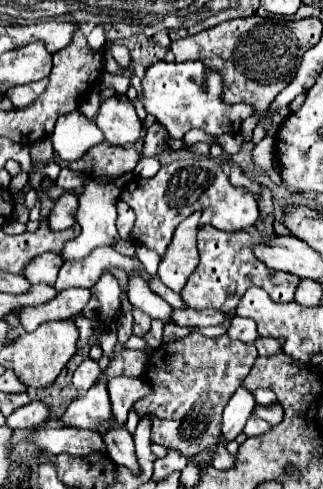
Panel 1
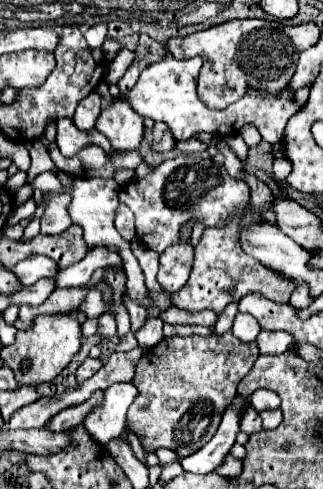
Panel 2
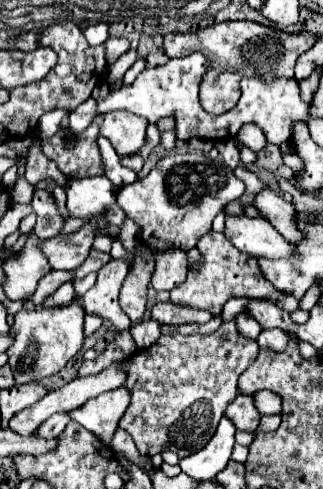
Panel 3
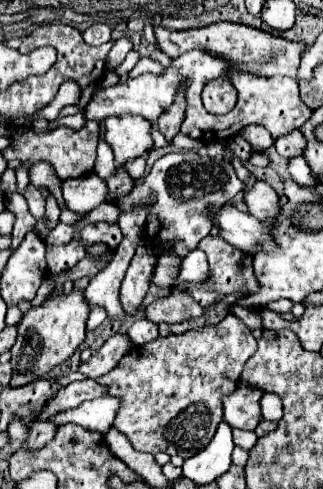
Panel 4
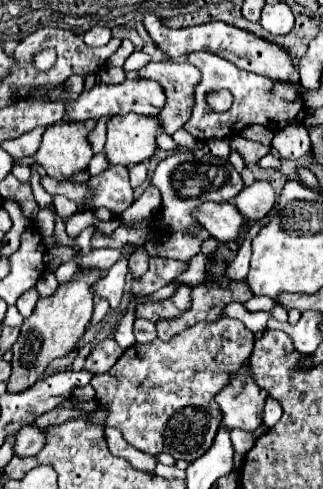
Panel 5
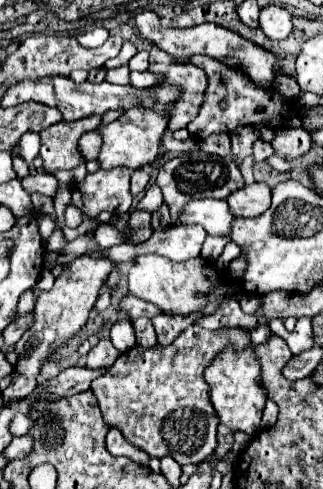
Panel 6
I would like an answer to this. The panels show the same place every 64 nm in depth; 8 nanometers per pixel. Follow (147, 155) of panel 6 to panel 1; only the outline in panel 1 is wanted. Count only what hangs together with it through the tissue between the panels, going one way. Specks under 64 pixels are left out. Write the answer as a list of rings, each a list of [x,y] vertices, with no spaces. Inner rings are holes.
[[[118,96],[102,102],[96,116],[96,126],[104,132],[108,144],[122,148],[134,146],[142,132],[142,122],[134,104]]]

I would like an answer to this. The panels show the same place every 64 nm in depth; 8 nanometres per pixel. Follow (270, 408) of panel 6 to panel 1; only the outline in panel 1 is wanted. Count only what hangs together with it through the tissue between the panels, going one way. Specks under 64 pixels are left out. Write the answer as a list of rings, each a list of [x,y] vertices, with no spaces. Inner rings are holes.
[[[254,390],[254,400],[258,406],[272,406],[278,402],[278,398],[272,390]]]

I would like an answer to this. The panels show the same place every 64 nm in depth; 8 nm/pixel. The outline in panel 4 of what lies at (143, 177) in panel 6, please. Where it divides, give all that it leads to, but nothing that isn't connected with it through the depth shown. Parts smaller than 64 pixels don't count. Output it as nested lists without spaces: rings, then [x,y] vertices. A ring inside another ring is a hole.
[[[136,158],[136,160],[130,160],[124,166],[126,166],[128,174],[132,176],[132,180],[140,180],[144,176],[144,170],[146,170],[146,160],[144,158]]]

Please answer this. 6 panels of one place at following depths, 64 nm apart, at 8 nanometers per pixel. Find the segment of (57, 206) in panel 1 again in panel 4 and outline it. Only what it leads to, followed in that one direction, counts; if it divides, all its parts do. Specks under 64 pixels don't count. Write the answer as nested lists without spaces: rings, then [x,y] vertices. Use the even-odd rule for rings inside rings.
[[[28,186],[26,188],[26,192],[24,192],[24,198],[26,198],[26,202],[28,202],[28,208],[30,208],[30,214],[36,218],[36,234],[40,236],[40,238],[46,238],[46,234],[50,232],[46,226],[44,226],[44,204],[46,204],[46,200],[42,198],[42,194],[38,192],[38,188],[36,186]]]

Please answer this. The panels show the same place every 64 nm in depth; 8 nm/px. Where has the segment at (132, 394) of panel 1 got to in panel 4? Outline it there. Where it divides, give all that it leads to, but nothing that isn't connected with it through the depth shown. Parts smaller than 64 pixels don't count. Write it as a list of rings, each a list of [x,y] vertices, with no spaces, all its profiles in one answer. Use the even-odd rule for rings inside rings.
[[[100,396],[96,400],[84,402],[78,408],[62,410],[48,418],[48,422],[62,426],[66,422],[74,422],[84,426],[86,430],[94,430],[100,434],[106,434],[112,428],[112,420],[116,416],[116,410],[120,406],[120,400],[114,400],[112,396]]]

